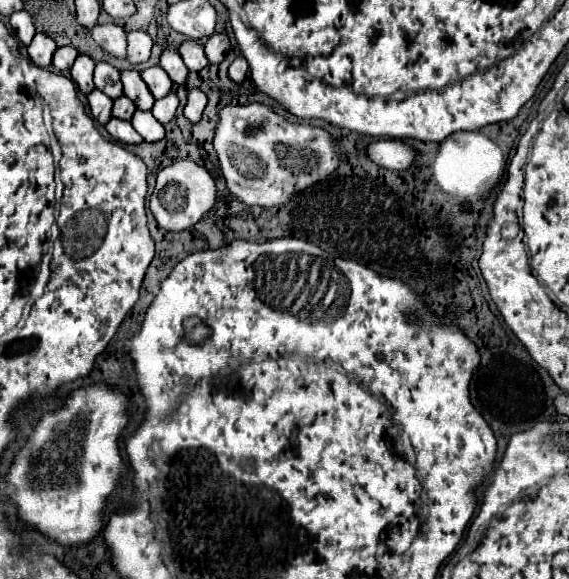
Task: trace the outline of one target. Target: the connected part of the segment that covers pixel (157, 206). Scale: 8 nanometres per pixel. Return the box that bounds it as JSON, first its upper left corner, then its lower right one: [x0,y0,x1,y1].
[149,160,217,232]

